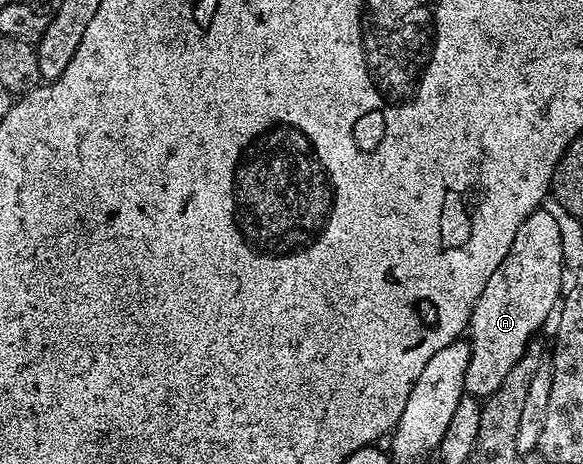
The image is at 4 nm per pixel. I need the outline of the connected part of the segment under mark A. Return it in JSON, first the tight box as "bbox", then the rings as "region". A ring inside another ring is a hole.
{"bbox":[464,209,564,400],"region":[[[536,209],[524,220],[524,224],[520,224],[520,228],[516,232],[516,240],[512,240],[512,248],[508,252],[508,256],[504,256],[500,268],[496,268],[496,272],[492,272],[488,284],[484,284],[484,292],[480,292],[480,300],[476,300],[474,305],[468,327],[470,359],[468,360],[468,372],[464,376],[466,394],[469,397],[485,400],[492,392],[496,392],[496,388],[500,388],[500,384],[504,384],[504,376],[508,376],[508,372],[512,372],[516,360],[520,360],[520,356],[524,356],[527,346],[531,345],[533,338],[530,337],[549,318],[551,321],[564,294],[562,270],[564,271],[564,263],[560,244],[560,224],[556,224],[556,220],[546,209]]]}

